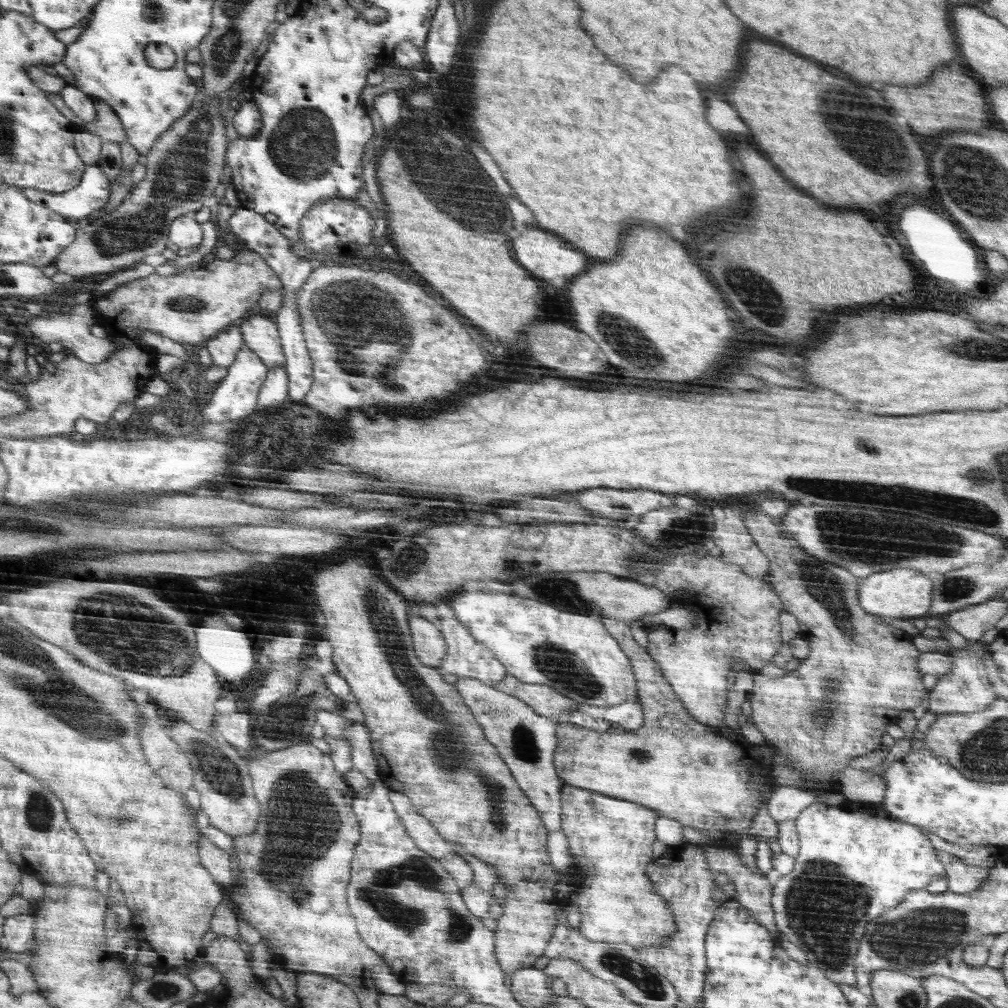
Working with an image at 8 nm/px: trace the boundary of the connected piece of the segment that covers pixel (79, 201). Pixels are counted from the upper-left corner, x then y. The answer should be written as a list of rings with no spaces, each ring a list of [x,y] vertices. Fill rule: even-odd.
[[[87,165],[82,184],[74,190],[54,193],[30,187],[23,191],[30,200],[49,206],[58,214],[65,216],[65,219],[74,218],[81,222],[96,210],[108,206],[112,196],[110,184],[110,179],[99,165]]]

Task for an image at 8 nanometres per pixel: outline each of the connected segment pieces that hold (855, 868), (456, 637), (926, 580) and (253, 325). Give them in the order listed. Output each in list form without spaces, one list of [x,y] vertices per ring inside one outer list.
[[[846,800],[841,805],[829,806],[824,803],[814,802],[808,806],[808,808],[802,810],[795,818],[795,825],[799,834],[798,856],[795,857],[793,868],[785,875],[782,875],[773,885],[771,906],[777,930],[780,933],[780,937],[789,938],[790,943],[795,944],[800,950],[803,950],[807,962],[817,965],[831,981],[836,981],[839,985],[844,983],[855,986],[854,960],[859,947],[858,941],[860,941],[864,933],[866,933],[866,924],[868,924],[870,920],[874,920],[874,918],[878,919],[878,916],[885,915],[884,912],[886,912],[886,910],[890,911],[890,908],[894,908],[894,906],[898,907],[900,902],[905,900],[905,897],[909,895],[910,891],[928,888],[929,882],[932,882],[934,878],[945,876],[945,865],[938,859],[936,847],[934,847],[932,841],[929,837],[926,838],[926,836],[924,836],[925,833],[918,825],[908,824],[906,821],[893,818],[880,804]]]
[[[408,602],[408,608],[412,616],[426,618],[442,633],[446,642],[446,654],[443,656],[437,670],[445,674],[455,674],[458,678],[472,678],[482,681],[484,684],[492,685],[500,682],[507,675],[506,667],[494,658],[491,650],[472,638],[463,624],[457,621],[452,614],[452,610],[442,602],[442,604],[418,604],[418,602]]]
[[[910,568],[889,570],[868,576],[861,584],[860,605],[866,612],[888,618],[913,620],[925,617],[932,602],[932,581],[930,574]]]
[[[251,315],[238,327],[244,337],[244,346],[257,354],[268,369],[286,368],[287,359],[284,355],[281,338],[278,338],[276,324],[270,322],[266,315]]]

